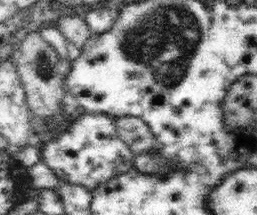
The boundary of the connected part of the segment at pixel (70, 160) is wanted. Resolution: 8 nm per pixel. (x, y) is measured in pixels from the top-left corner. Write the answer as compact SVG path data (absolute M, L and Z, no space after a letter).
M82 114L71 128L45 145L40 151L41 157L61 178L92 191L109 178L132 168L136 152L119 136L118 118L112 114Z

